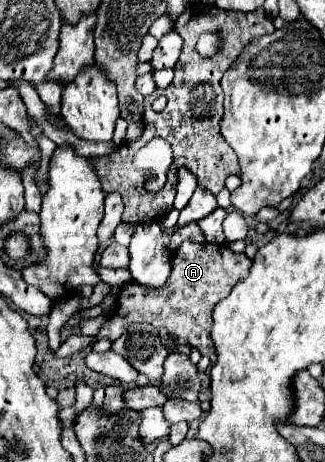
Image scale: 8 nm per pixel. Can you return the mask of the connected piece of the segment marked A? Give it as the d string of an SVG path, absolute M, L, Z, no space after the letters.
M185 240L173 252L173 270L165 286L143 288L141 284L135 284L135 280L121 286L121 292L115 300L115 312L103 322L95 340L105 338L113 342L125 332L129 324L147 322L157 328L167 328L169 334L177 336L179 344L187 342L195 346L201 352L201 356L209 356L211 360L215 360L215 348L211 342L213 308L231 292L233 282L245 278L249 268L251 260L241 252L233 252L225 244L195 244L191 240Z

